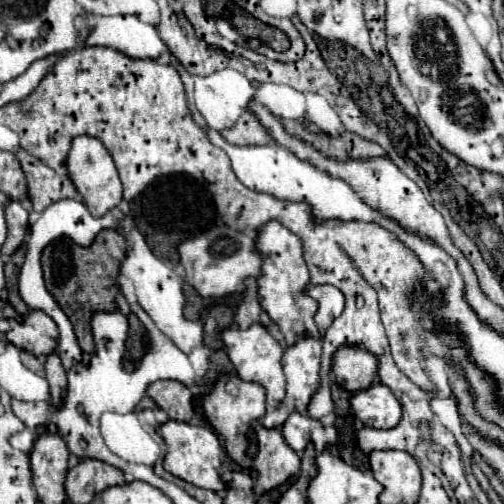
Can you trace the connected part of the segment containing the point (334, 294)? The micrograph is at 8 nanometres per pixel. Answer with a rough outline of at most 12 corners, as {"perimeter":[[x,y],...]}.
{"perimeter":[[333,285],[307,287],[319,303],[315,323],[323,335],[341,315],[345,297]]}

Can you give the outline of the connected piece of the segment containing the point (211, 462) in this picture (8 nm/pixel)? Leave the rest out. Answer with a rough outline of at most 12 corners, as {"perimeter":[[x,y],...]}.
{"perimeter":[[167,421],[163,467],[223,491],[221,443],[211,427]]}

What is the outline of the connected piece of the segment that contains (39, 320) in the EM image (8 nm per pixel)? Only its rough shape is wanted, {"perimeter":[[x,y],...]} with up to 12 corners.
{"perimeter":[[43,311],[9,321],[7,341],[45,357],[57,347],[57,325]]}

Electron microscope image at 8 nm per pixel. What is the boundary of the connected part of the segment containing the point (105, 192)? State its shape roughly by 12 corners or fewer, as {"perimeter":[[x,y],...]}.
{"perimeter":[[75,137],[69,179],[91,215],[123,199],[115,163],[99,139]]}

